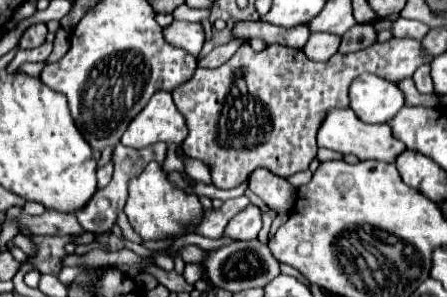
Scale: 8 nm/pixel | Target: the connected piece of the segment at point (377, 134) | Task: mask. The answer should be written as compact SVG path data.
M333 109L331 113L327 113L327 117L325 117L325 121L317 133L317 145L339 151L343 155L353 153L359 159L379 159L385 163L395 163L395 159L405 151L405 145L393 137L389 125L363 123L353 113L353 109Z

